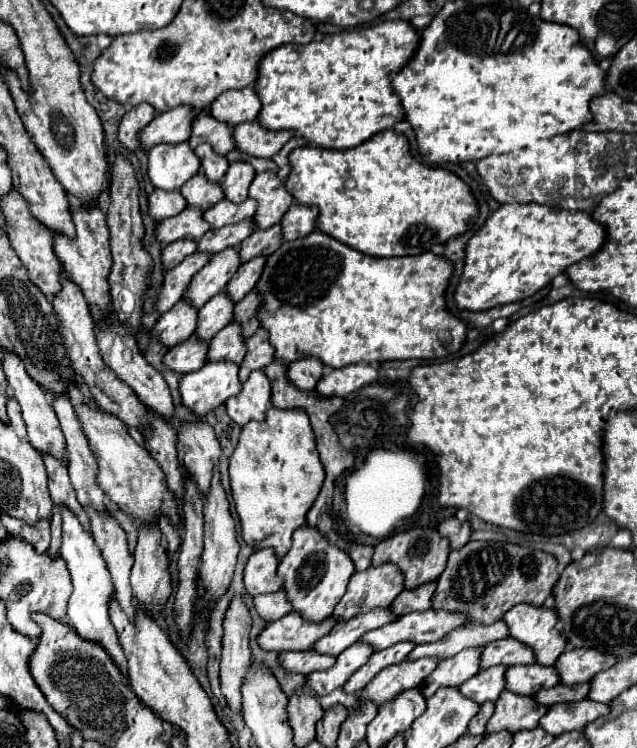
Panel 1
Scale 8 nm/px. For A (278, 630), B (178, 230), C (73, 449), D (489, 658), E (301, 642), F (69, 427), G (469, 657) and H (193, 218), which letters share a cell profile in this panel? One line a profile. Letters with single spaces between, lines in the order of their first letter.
A E
B H
C F
D
G

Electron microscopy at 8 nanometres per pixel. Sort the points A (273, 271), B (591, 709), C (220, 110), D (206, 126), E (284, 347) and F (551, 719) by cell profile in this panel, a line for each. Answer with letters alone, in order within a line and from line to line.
A E
B F
C
D

